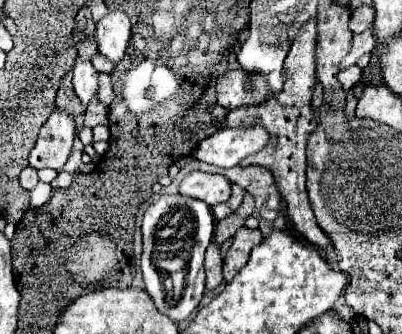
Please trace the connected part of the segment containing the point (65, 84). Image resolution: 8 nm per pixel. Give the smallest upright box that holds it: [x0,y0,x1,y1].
[56,74,84,132]

